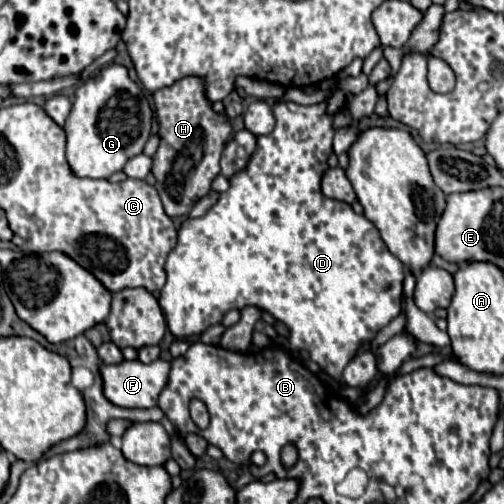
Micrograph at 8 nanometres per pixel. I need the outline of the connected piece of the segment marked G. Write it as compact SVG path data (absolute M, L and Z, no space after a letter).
M108 65L94 77L76 87L76 97L68 121L64 125L68 143L66 159L78 177L108 179L112 173L122 171L126 161L140 155L148 137L152 135L152 107L142 97L142 89L130 79L124 65Z

